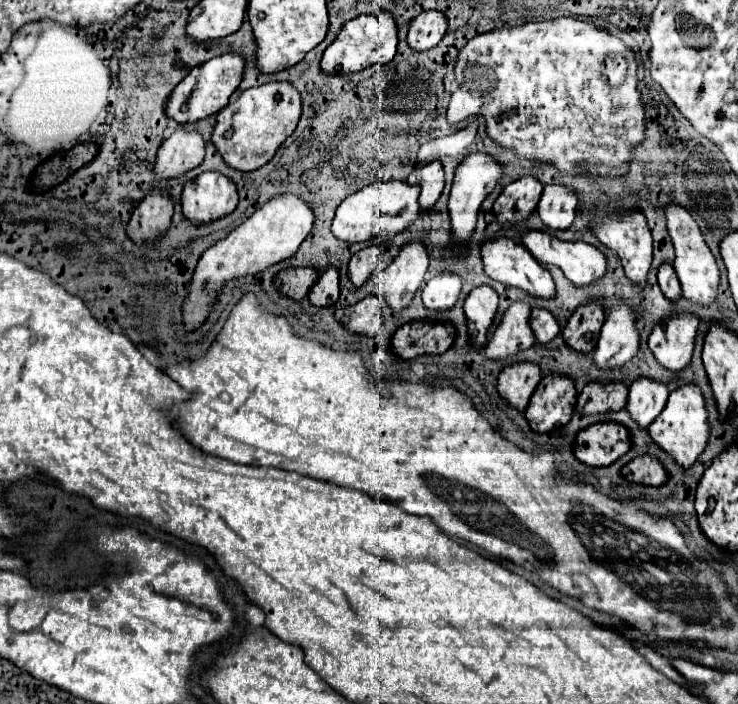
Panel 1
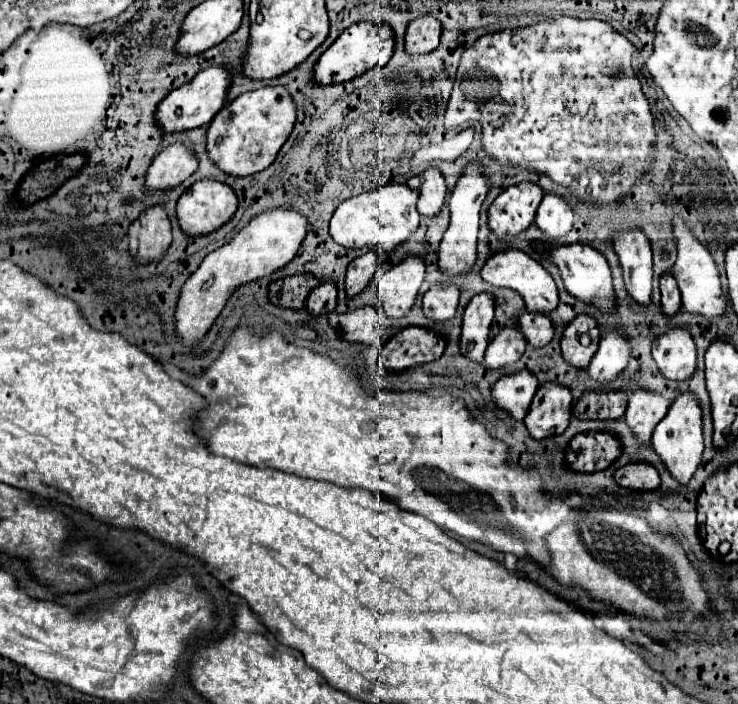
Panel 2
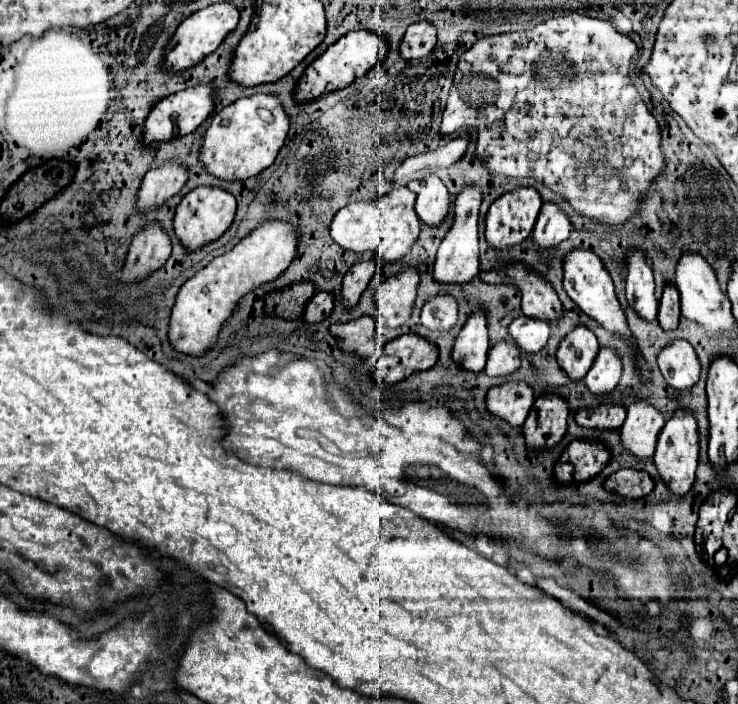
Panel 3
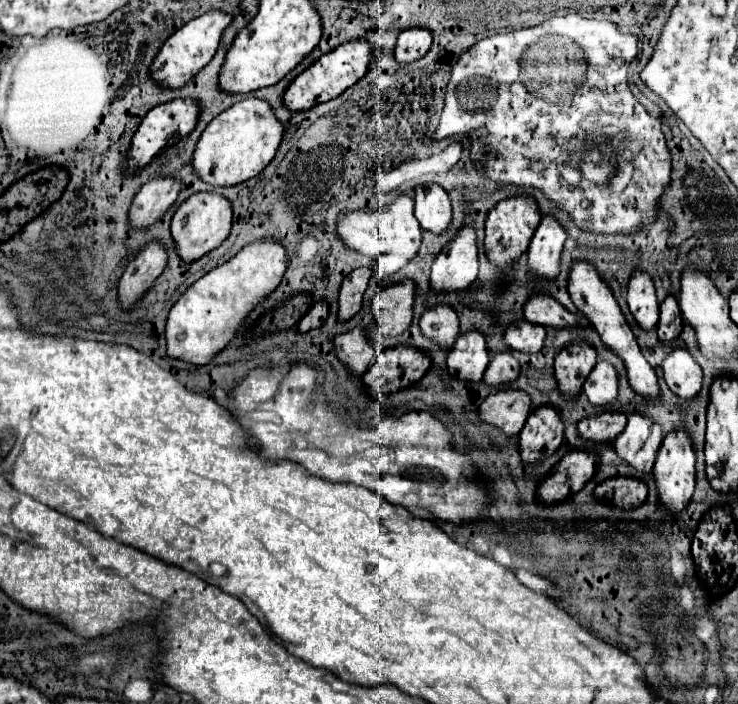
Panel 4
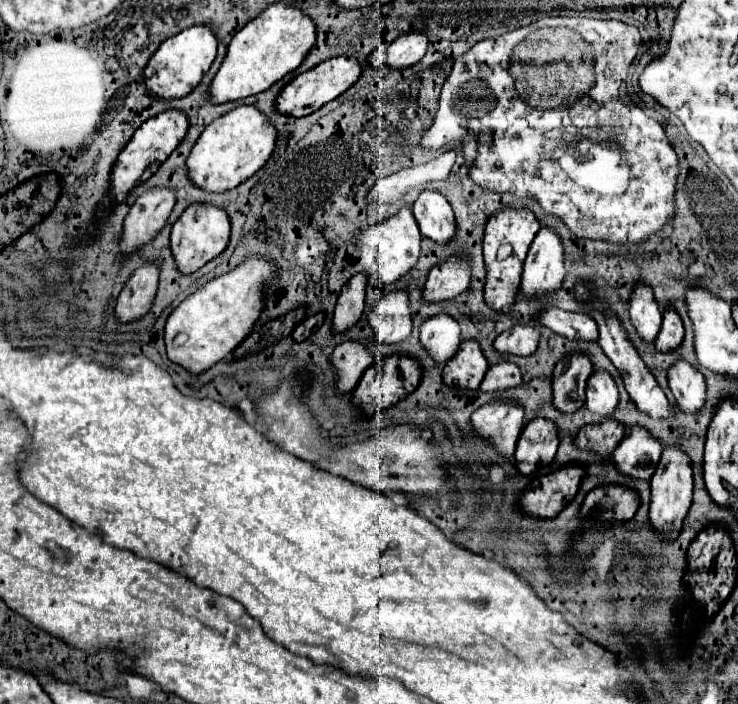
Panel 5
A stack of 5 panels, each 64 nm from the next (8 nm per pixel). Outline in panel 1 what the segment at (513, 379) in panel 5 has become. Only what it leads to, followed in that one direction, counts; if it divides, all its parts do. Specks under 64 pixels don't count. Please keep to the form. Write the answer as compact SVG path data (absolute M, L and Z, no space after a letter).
M522 302L512 304L504 312L496 332L492 334L492 338L486 346L488 358L500 360L506 356L514 356L518 350L530 348L536 342L536 336L530 328L530 312L532 312L530 306L526 306Z

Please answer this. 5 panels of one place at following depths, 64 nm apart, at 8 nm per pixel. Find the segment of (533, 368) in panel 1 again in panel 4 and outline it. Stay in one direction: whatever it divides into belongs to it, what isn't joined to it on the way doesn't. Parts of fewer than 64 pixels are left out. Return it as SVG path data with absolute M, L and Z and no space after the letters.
M498 390L480 404L480 418L498 426L508 436L516 436L532 408L532 398L524 390Z

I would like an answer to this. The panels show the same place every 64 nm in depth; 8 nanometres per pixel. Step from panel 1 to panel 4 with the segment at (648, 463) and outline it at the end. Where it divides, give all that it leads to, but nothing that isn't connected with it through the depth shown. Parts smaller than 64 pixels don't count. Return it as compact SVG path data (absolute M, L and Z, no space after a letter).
M614 476L604 480L602 484L596 486L594 494L598 498L612 498L612 502L622 508L622 510L630 510L640 506L646 496L648 496L648 484L644 480L638 478L630 478L630 476Z

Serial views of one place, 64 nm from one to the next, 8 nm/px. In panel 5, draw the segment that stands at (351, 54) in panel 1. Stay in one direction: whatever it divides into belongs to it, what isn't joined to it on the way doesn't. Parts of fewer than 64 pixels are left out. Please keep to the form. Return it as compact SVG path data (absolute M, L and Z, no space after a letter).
M338 56L324 60L322 64L296 76L288 86L284 86L284 90L276 98L276 108L288 116L308 116L314 110L318 110L322 104L344 94L344 90L348 90L360 78L360 74L362 74L362 64L356 56Z

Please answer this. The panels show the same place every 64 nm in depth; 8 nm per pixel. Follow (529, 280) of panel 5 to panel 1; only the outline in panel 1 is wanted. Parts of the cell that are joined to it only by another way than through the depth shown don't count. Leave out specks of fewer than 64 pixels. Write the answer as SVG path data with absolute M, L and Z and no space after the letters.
M544 186L538 202L538 214L548 228L570 228L576 216L578 192L566 186Z

